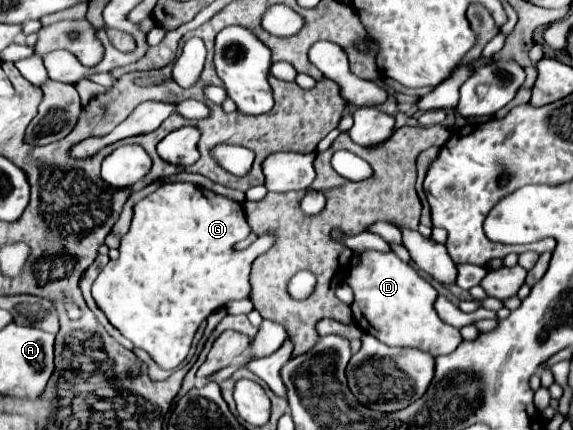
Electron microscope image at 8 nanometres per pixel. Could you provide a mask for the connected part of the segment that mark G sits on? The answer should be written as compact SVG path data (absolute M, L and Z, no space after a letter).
M181 182L163 184L135 204L129 232L121 238L119 258L109 260L93 282L93 298L107 320L137 348L143 348L163 370L175 370L187 356L199 324L229 300L249 296L249 266L274 244L270 234L259 236L249 247L237 252L233 246L245 240L249 224L243 206L203 186Z

